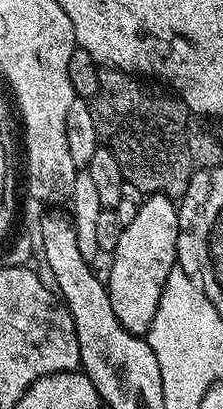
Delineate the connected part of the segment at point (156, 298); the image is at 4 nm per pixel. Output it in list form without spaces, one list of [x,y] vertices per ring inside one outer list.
[[[152,194],[144,197],[138,203],[139,211],[132,223],[123,227],[121,240],[117,240],[117,248],[110,251],[112,256],[112,271],[105,279],[109,300],[117,320],[135,335],[146,335],[153,324],[153,316],[157,316],[157,304],[161,300],[161,292],[165,288],[165,280],[169,280],[169,272],[177,266],[177,236],[179,235],[178,205],[164,201],[162,196]]]

